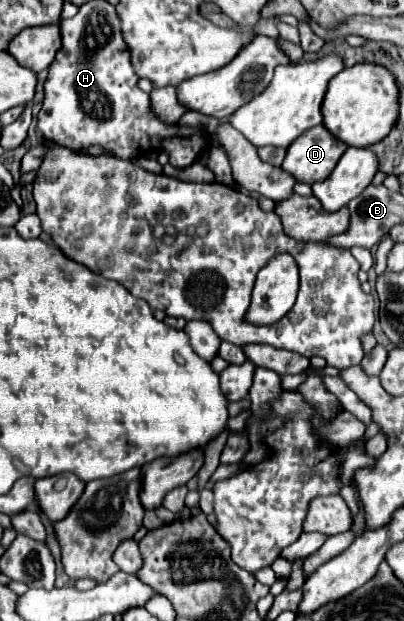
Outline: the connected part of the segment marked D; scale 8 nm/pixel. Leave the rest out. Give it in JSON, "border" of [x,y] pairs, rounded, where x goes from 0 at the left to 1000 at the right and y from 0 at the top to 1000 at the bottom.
{"border":[[[777,203],[713,235],[698,274],[723,280],[733,293],[777,296],[827,274],[856,238],[802,203]]]}

